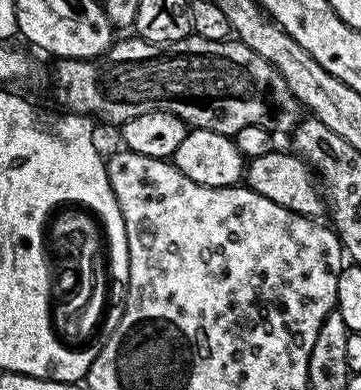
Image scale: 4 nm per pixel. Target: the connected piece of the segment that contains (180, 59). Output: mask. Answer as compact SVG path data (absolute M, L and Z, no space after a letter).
M130 35L127 41L115 40L99 57L91 57L89 61L62 59L55 65L58 66L54 69L54 97L71 114L84 113L94 119L103 117L121 123L148 111L168 111L184 119L187 126L216 131L225 137L257 125L290 131L300 121L298 100L290 94L280 71L237 39L209 41L191 35L176 43L148 43L142 37Z

